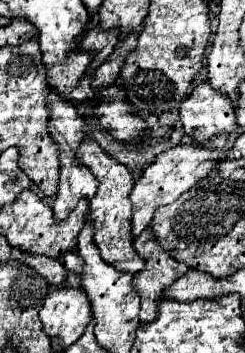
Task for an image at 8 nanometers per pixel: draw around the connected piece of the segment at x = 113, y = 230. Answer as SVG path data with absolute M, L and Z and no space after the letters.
M84 139L78 147L78 161L86 165L94 177L100 183L100 189L94 199L90 199L90 219L94 225L94 243L100 249L102 259L112 265L116 271L126 273L140 273L144 269L144 260L137 255L132 247L132 235L130 235L130 221L132 221L132 203L130 203L130 191L134 187L134 177L130 169L112 157L108 157L98 143L92 139Z

